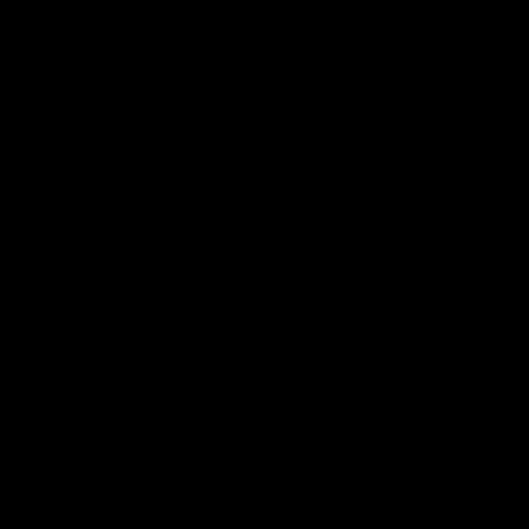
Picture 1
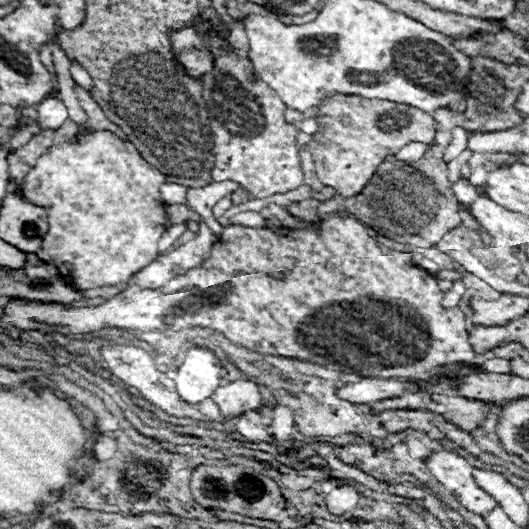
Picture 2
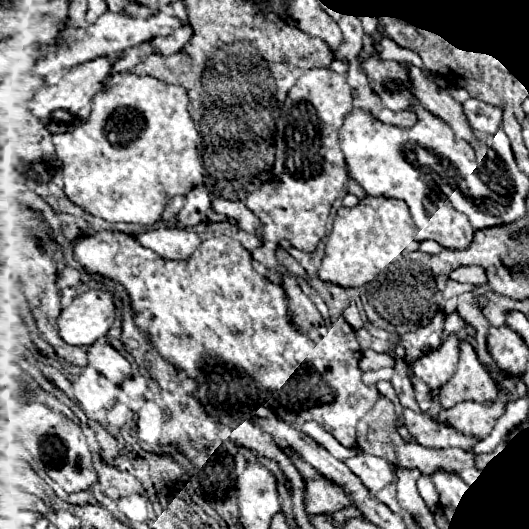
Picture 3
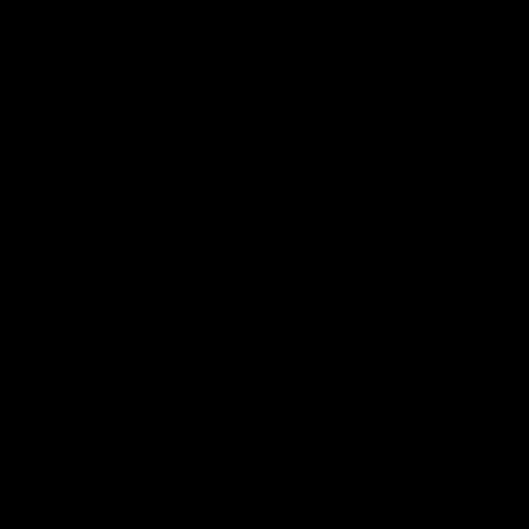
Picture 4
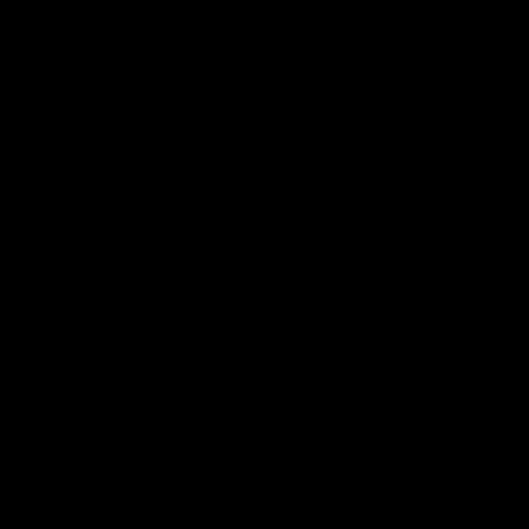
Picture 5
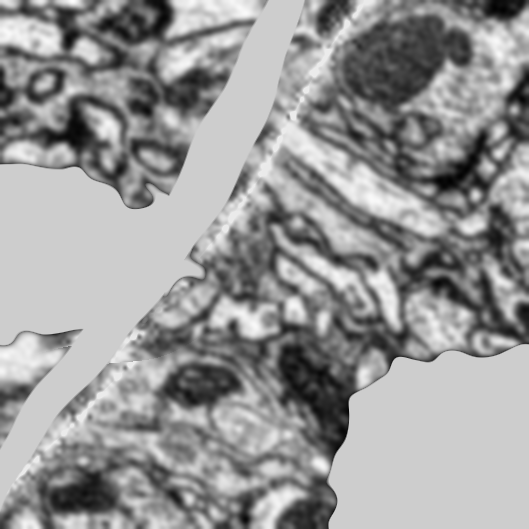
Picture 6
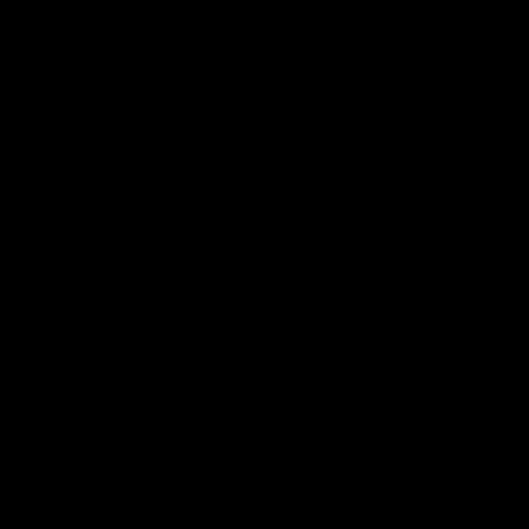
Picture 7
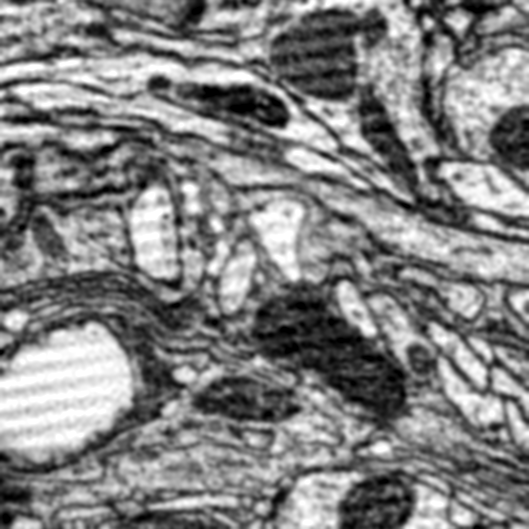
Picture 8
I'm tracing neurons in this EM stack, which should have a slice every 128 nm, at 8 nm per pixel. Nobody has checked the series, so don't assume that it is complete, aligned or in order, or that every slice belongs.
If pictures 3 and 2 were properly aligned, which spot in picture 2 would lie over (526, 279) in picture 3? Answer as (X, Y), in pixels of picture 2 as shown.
(496, 118)

